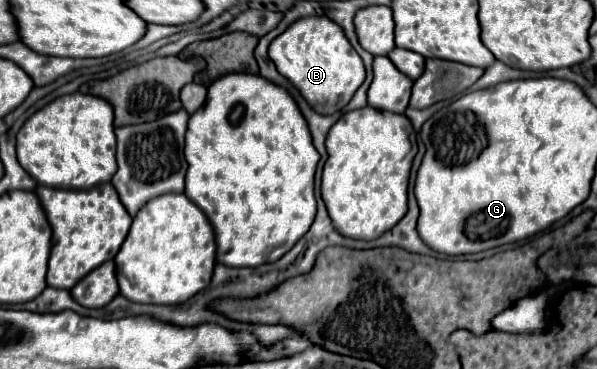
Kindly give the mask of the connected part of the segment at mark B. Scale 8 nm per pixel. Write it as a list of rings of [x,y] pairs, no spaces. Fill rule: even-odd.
[[[308,16],[290,24],[278,38],[272,40],[268,54],[278,72],[284,74],[320,114],[342,110],[366,76],[362,58],[354,52],[342,28],[324,16]]]

